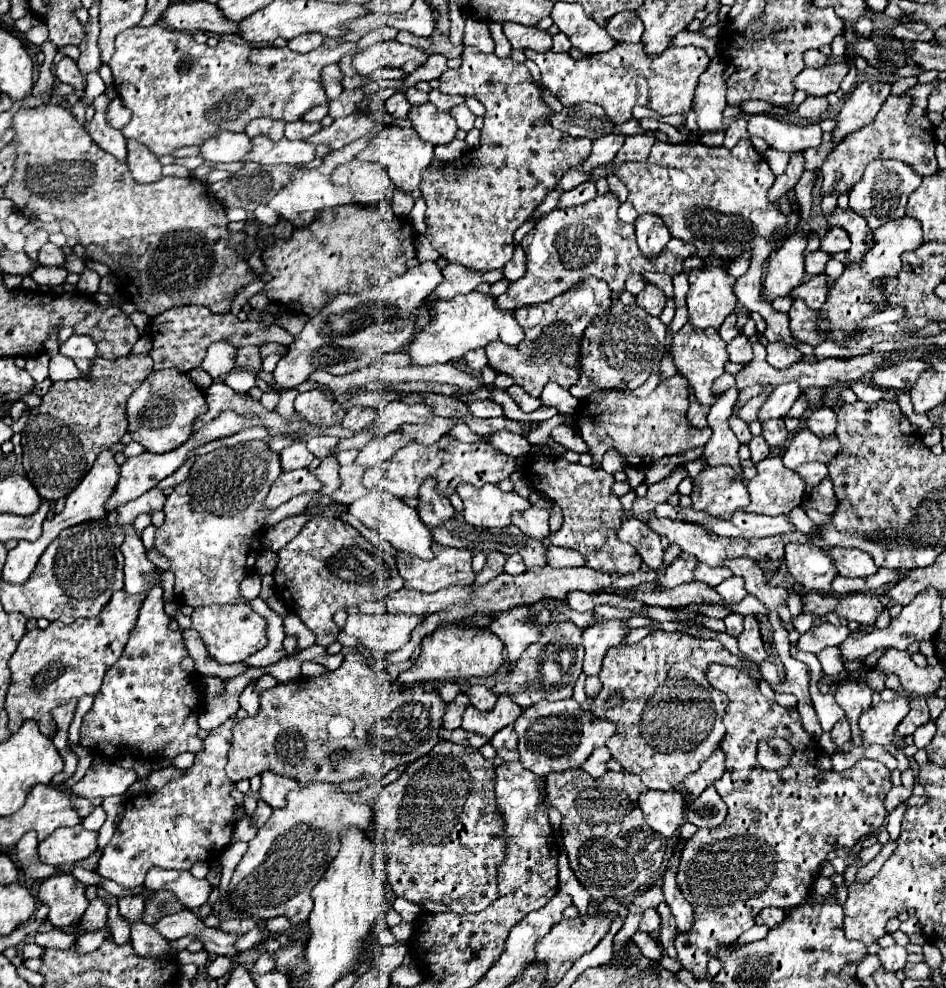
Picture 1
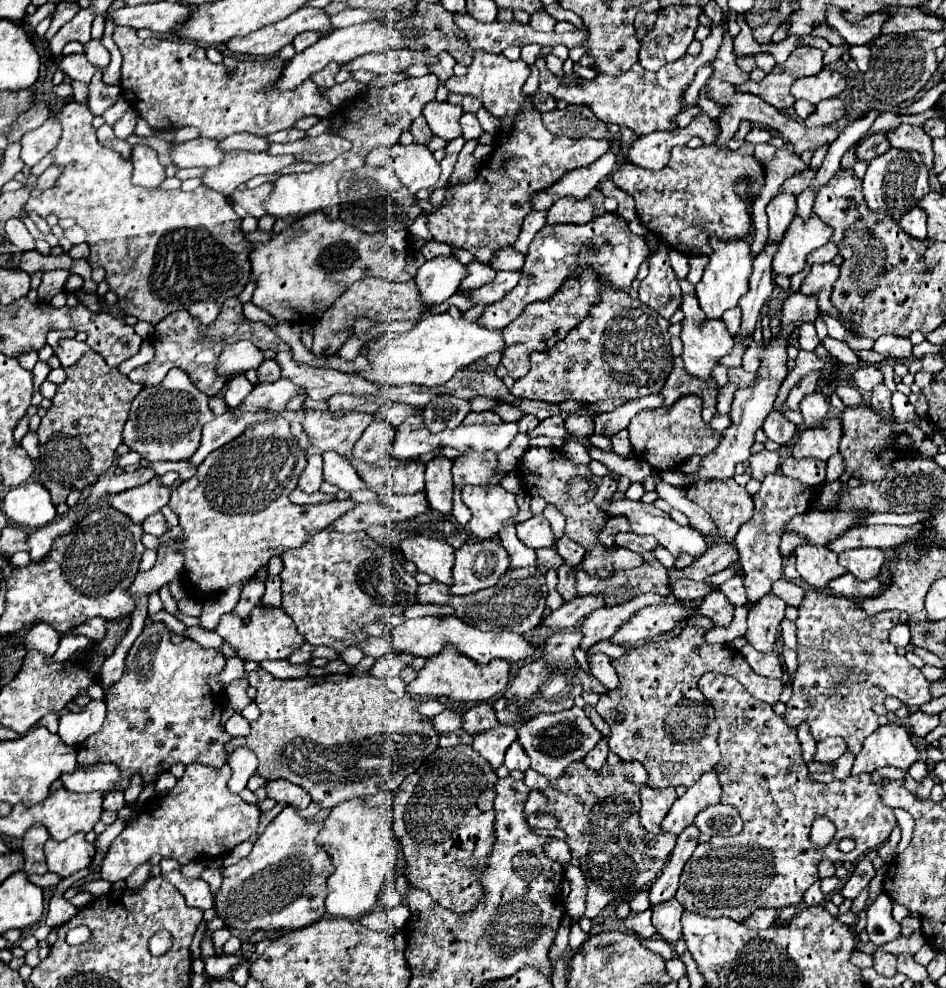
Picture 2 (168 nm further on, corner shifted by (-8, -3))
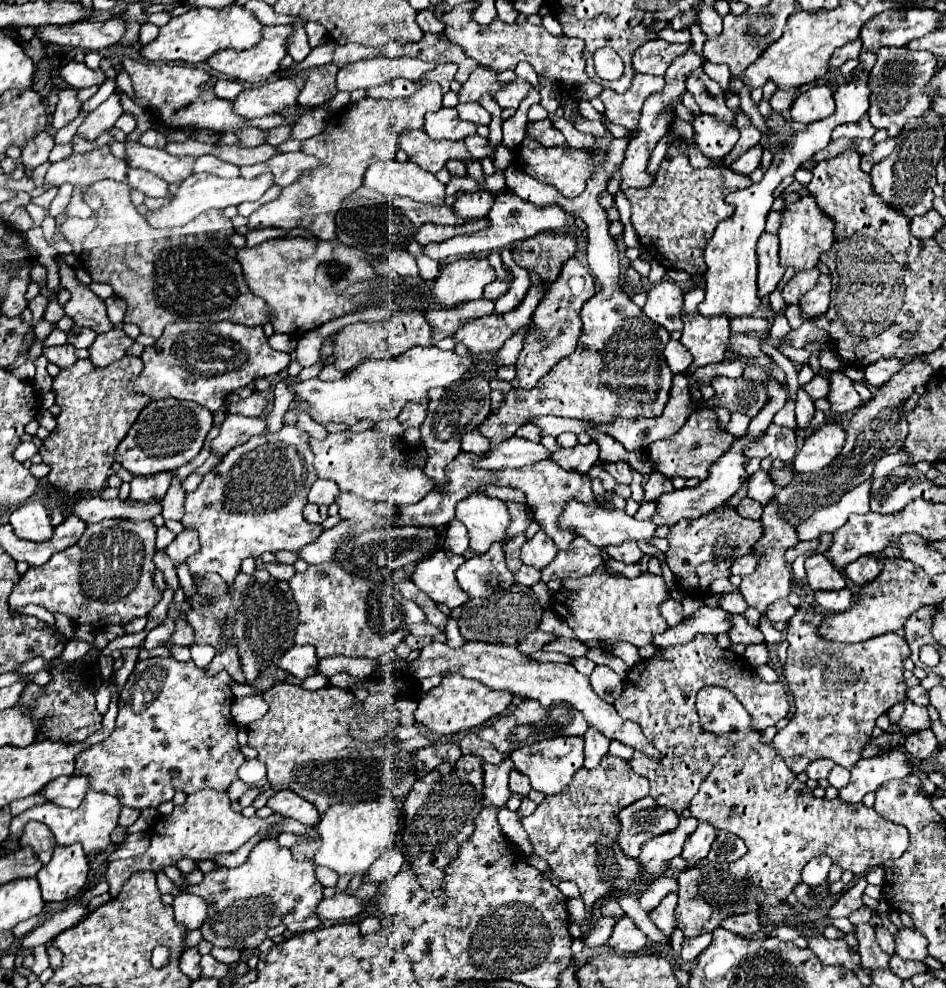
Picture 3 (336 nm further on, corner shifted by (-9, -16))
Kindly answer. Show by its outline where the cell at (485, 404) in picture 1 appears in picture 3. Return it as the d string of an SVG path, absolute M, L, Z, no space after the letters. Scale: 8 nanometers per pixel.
M476 428L474 432L464 434L462 450L472 452L472 454L484 454L486 450L490 450L490 440L486 440L486 436L482 436L482 432L478 432Z

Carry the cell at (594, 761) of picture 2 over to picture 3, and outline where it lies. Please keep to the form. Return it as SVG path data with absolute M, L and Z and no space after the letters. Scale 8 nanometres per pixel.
M588 728L588 732L584 734L584 742L586 742L586 746L584 746L584 756L586 756L584 768L592 770L608 754L610 740L604 734L600 734L596 728Z

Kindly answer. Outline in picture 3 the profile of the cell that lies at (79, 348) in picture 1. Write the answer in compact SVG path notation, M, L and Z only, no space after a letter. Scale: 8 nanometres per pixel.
M64 344L64 346L52 346L52 348L46 348L44 350L44 356L52 362L52 364L56 364L56 366L60 366L60 368L66 368L66 366L72 366L78 358L76 358L76 354L74 354L74 346L72 344Z

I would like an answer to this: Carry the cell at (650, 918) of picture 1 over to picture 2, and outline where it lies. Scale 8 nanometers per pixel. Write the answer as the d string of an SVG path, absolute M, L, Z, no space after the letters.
M647 909L643 913L629 913L625 919L621 919L621 923L625 925L627 931L633 931L645 939L649 939L657 933L657 929L651 923L651 909Z

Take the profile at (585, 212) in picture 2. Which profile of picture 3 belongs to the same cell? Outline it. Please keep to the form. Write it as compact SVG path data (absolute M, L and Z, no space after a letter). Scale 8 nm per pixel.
M540 232L520 244L520 252L514 252L514 260L522 268L540 274L544 282L554 282L562 270L562 264L574 256L576 246L578 238L570 232Z

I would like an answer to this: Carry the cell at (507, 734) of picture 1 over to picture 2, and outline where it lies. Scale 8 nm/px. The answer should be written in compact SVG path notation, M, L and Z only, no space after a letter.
M515 741L515 743L511 743L511 747L509 747L509 751L505 753L505 767L509 769L509 771L527 771L529 769L529 757L525 755L525 751L521 751L521 747L519 747L519 743Z

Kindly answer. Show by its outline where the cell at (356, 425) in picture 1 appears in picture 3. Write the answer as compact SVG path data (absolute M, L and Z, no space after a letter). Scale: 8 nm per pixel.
M408 403L398 415L398 421L405 430L419 428L426 418L426 404Z

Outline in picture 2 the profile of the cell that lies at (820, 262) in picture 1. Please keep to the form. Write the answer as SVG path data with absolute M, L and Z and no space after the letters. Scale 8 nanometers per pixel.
M833 263L813 265L809 275L801 283L801 293L803 295L815 295L819 311L825 311L825 313L829 313L829 315L839 319L837 311L833 309L833 305L829 301L829 295L833 291L833 285L835 285L837 277L839 277L839 267L833 265Z

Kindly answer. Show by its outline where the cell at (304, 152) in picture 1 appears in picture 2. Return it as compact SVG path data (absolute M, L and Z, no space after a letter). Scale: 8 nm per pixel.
M231 151L217 167L207 169L201 175L201 183L213 191L231 195L239 185L247 183L255 175L271 175L279 169L295 163L291 155L267 155L267 153L243 153Z

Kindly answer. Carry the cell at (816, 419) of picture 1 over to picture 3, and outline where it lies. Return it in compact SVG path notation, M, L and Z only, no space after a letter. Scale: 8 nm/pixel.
M804 390L798 392L798 398L796 398L796 420L798 420L798 428L800 430L806 430L810 426L814 418L814 402L810 400L810 396L806 396Z

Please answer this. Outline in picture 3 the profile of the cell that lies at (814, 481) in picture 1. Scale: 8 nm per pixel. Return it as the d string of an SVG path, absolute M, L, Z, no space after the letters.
M782 468L782 470L770 470L770 478L772 482L778 486L778 488L784 488L786 484L790 484L790 480L794 480L796 472L794 470L788 470L788 468Z

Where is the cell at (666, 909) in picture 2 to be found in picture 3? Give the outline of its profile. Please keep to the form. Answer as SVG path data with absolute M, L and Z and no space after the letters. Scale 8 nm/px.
M668 894L652 912L650 912L650 920L654 922L654 926L658 930L664 932L664 936L670 940L672 932L676 928L676 920L674 920L674 908L678 904L678 896L676 894Z

